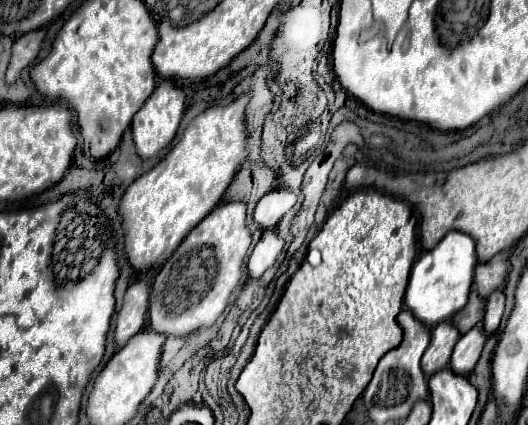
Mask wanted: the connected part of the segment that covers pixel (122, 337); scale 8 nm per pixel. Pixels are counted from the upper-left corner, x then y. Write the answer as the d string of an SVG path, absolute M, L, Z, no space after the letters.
M139 280L127 288L123 306L117 314L115 342L119 348L123 348L127 340L143 328L147 308L149 308L149 284L145 280Z

